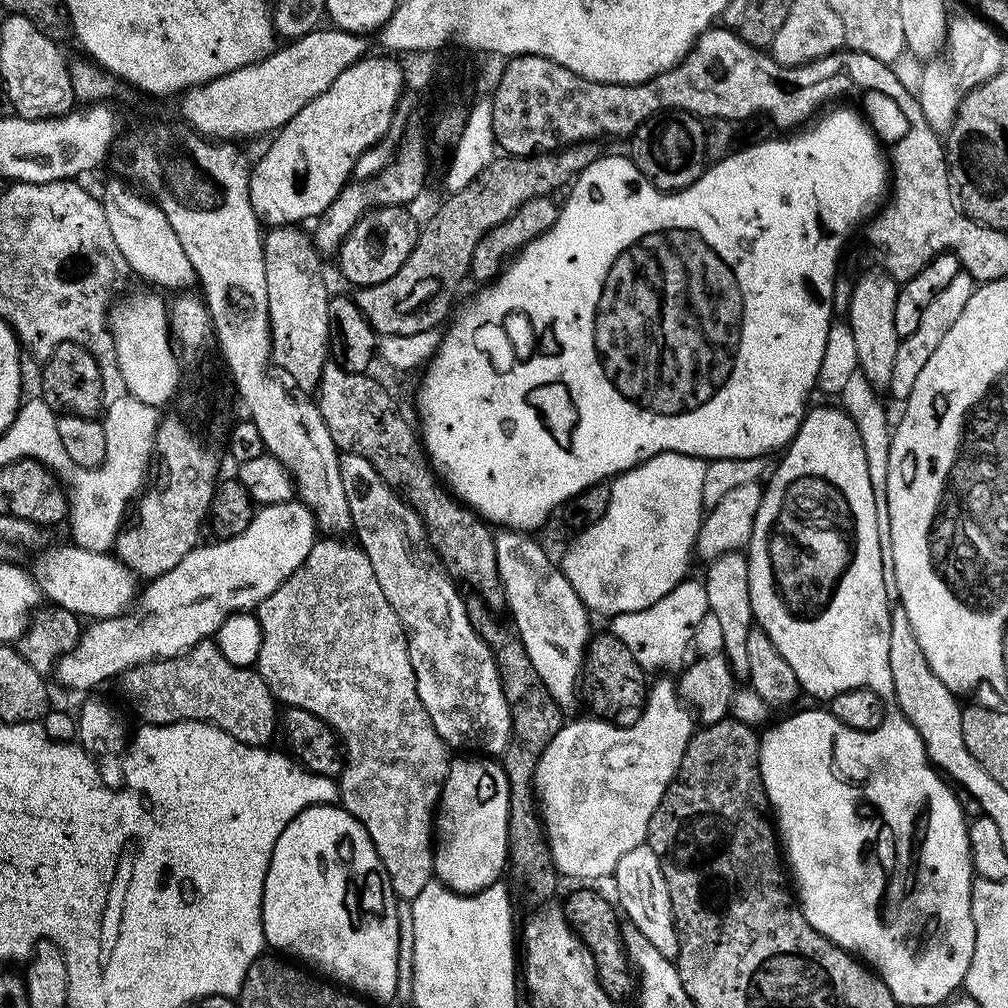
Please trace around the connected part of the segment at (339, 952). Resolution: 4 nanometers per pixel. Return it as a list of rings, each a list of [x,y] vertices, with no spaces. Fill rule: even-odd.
[[[335,803],[312,804],[306,810],[302,810],[302,814],[298,814],[293,818],[286,826],[286,830],[282,830],[282,834],[278,834],[278,842],[274,842],[274,854],[270,854],[270,866],[266,870],[266,886],[262,890],[264,943],[269,949],[275,950],[277,953],[287,954],[289,957],[297,956],[297,958],[292,958],[297,961],[305,960],[305,962],[300,961],[305,965],[313,964],[313,966],[308,965],[313,969],[321,968],[321,970],[316,970],[323,973],[325,977],[333,976],[333,978],[328,978],[335,981],[337,985],[343,986],[369,1001],[397,999],[398,930],[400,929],[398,926],[398,910],[396,909],[397,899],[395,894],[392,893],[390,878],[386,874],[386,866],[382,866],[382,858],[378,858],[378,850],[374,850],[374,842],[370,842],[370,834],[366,834],[362,822],[358,822],[358,818],[354,818],[344,808],[337,806]]]

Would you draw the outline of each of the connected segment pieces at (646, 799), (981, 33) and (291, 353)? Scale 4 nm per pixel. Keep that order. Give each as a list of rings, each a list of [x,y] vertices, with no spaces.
[[[651,681],[646,703],[639,709],[636,721],[629,728],[619,728],[604,718],[569,719],[546,746],[536,771],[535,793],[540,815],[544,818],[544,834],[552,851],[552,865],[561,877],[573,876],[576,882],[596,882],[599,876],[611,877],[622,854],[645,843],[654,810],[662,802],[670,782],[676,777],[686,746],[694,731],[694,716],[680,698],[675,683]]]
[[[979,15],[951,17],[948,26],[946,47],[939,58],[933,58],[923,65],[924,73],[920,76],[918,99],[926,122],[935,132],[947,134],[956,121],[956,112],[960,109],[964,95],[986,82],[1005,67],[1003,43],[995,28]]]
[[[272,226],[264,232],[264,265],[266,266],[266,294],[268,295],[268,321],[270,322],[270,334],[272,335],[272,362],[273,365],[281,373],[287,374],[294,381],[295,387],[300,390],[315,389],[320,383],[320,371],[324,369],[324,365],[329,363],[330,349],[328,347],[328,302],[330,299],[330,291],[324,285],[324,276],[320,273],[321,255],[314,247],[314,240],[311,235],[308,236],[303,232],[300,226]]]

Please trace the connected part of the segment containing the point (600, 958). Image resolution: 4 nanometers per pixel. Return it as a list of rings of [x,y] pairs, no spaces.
[[[576,886],[564,900],[562,916],[571,924],[573,932],[580,937],[580,941],[592,951],[592,957],[596,959],[596,976],[600,979],[602,990],[606,990],[606,994],[613,1002],[620,1002],[634,992],[634,972],[628,963],[628,954],[624,950],[621,917],[613,901],[609,897],[608,901],[602,893],[595,892],[592,888],[595,887]]]

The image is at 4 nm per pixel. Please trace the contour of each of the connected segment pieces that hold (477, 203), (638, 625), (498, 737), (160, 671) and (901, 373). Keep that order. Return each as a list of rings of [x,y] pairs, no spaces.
[[[585,142],[569,144],[559,152],[541,152],[538,156],[497,155],[470,183],[462,186],[462,190],[451,193],[449,200],[429,218],[428,224],[426,220],[414,250],[410,250],[410,258],[406,258],[394,278],[355,289],[358,310],[362,310],[372,329],[381,337],[439,329],[453,311],[452,303],[460,283],[469,279],[468,267],[474,258],[474,248],[484,235],[506,222],[522,202],[530,202],[535,196],[552,196],[560,187],[571,185],[590,162],[600,159],[600,146],[596,142]]]
[[[688,578],[681,581],[674,590],[664,595],[658,602],[652,603],[648,608],[611,617],[609,621],[610,634],[625,643],[626,648],[634,654],[635,661],[645,672],[672,670],[676,667],[679,669],[685,663],[684,656],[690,650],[694,630],[698,628],[699,622],[702,622],[702,618],[709,611],[704,584],[699,579],[692,579]]]
[[[349,452],[343,453],[340,469],[342,487],[346,489],[346,503],[350,505],[355,543],[366,554],[366,558],[370,558],[370,566],[374,566],[374,578],[378,578],[378,586],[382,586],[386,602],[394,606],[394,614],[398,614],[402,622],[408,639],[410,666],[414,666],[416,675],[418,698],[422,698],[422,706],[426,706],[430,722],[434,722],[434,730],[438,730],[445,744],[453,749],[461,748],[464,751],[461,753],[483,754],[488,758],[503,757],[512,737],[510,710],[506,694],[502,694],[502,682],[498,678],[492,651],[474,630],[464,605],[465,597],[460,596],[461,589],[445,572],[440,557],[428,540],[419,515],[411,505],[405,503],[398,491],[382,480],[378,470],[374,470],[374,466],[366,462],[366,458]]]
[[[212,638],[198,642],[181,656],[151,660],[127,668],[118,677],[119,684],[129,706],[141,716],[144,724],[176,724],[179,720],[200,720],[204,724],[213,724],[226,730],[226,734],[238,738],[238,742],[253,746],[271,745],[272,735],[278,732],[278,701],[260,673],[255,667],[239,668],[232,662],[226,662],[222,650]]]
[[[961,270],[950,281],[950,286],[946,286],[946,290],[941,290],[934,298],[934,302],[930,302],[930,306],[926,306],[926,310],[918,322],[918,327],[914,329],[914,334],[901,339],[898,354],[894,354],[894,370],[890,370],[890,382],[887,387],[887,391],[892,392],[894,399],[900,400],[899,402],[907,401],[910,390],[914,390],[914,382],[918,378],[918,373],[926,367],[930,354],[934,354],[934,350],[938,350],[938,342],[942,342],[942,338],[946,338],[950,326],[954,326],[954,322],[958,322],[962,310],[966,310],[966,302],[970,302],[977,287],[977,281],[972,279],[969,272]]]

